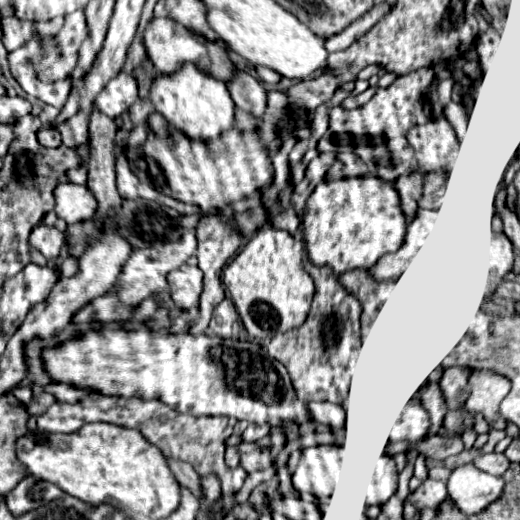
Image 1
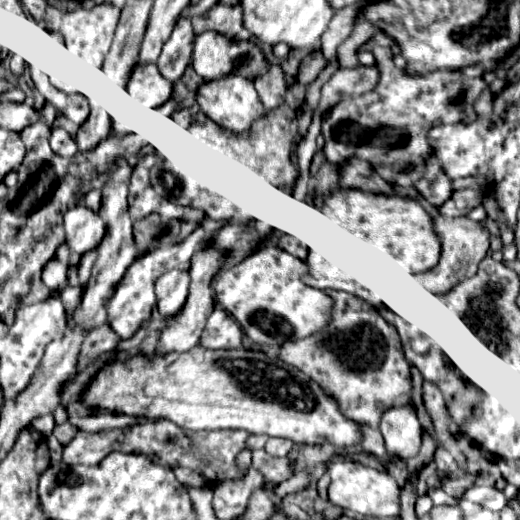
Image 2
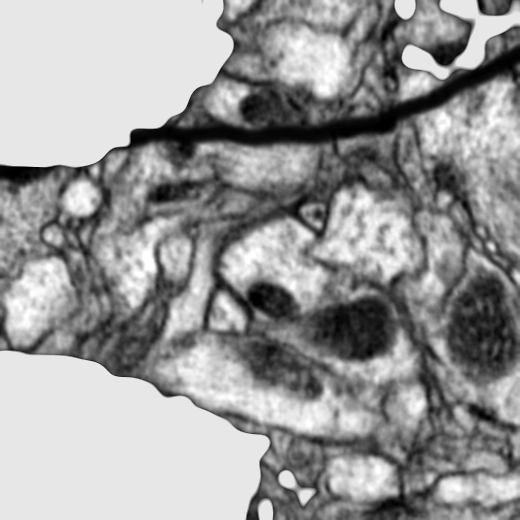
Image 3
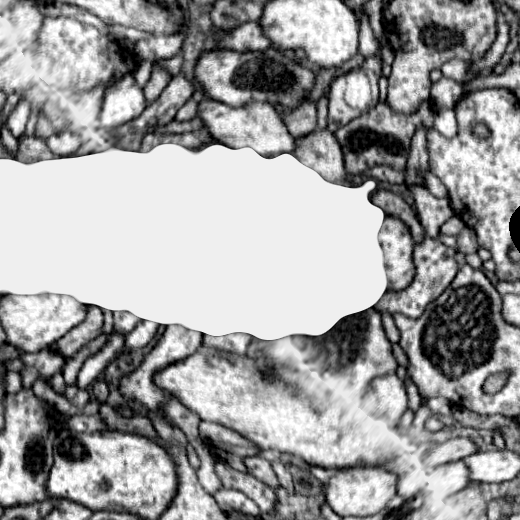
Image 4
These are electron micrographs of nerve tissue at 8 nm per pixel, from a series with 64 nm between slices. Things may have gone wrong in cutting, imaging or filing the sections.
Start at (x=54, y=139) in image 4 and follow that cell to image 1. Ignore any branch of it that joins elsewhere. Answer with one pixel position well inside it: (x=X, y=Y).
(x=49, y=137)

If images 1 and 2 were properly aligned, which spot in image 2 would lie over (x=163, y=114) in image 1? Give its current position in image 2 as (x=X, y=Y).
(x=199, y=108)

